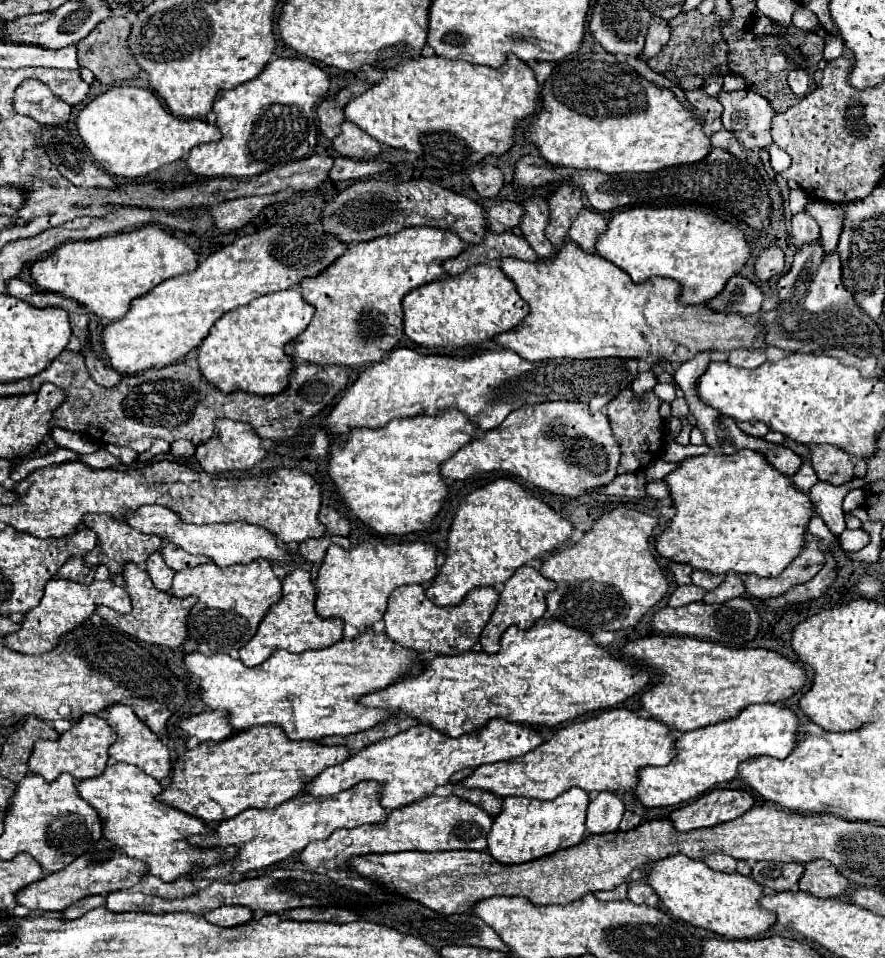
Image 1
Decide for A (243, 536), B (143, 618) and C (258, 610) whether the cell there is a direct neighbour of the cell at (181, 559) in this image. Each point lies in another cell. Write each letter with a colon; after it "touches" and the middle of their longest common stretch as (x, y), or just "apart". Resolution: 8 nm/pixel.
A: touches (190, 552)
B: apart
C: touches (192, 566)

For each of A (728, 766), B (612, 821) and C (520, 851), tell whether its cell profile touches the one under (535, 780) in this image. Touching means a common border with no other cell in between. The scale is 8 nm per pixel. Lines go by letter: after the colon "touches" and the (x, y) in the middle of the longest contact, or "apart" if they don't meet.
A: touches (656, 765)
B: touches (609, 791)
C: touches (547, 799)

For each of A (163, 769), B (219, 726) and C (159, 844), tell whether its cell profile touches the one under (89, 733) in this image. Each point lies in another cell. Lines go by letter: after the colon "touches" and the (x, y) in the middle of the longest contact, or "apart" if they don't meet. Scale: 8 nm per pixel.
A: touches (115, 739)
B: apart
C: touches (96, 776)

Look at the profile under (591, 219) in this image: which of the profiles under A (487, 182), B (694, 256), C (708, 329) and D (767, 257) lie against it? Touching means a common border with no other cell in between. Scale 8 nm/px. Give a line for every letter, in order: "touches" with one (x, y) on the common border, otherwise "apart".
A: apart
B: touches (600, 236)
C: touches (580, 248)
D: apart

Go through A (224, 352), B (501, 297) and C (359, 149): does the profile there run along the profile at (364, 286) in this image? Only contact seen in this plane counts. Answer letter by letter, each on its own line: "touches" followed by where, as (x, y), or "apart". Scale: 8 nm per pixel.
A: touches (307, 325)
B: touches (407, 294)
C: apart

